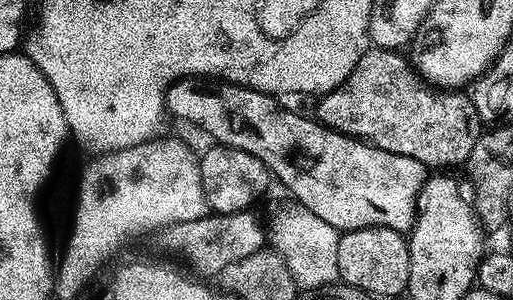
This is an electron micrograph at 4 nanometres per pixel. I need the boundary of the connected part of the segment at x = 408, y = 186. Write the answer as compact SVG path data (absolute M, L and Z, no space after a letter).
M200 77L190 79L180 79L171 89L168 90L168 98L166 100L166 111L169 116L173 115L176 119L181 119L184 123L193 123L196 127L201 127L206 134L212 138L219 146L233 147L234 149L242 149L246 153L250 153L254 157L258 157L258 161L262 161L268 166L271 178L276 179L289 191L291 198L295 202L300 203L317 217L322 217L323 221L332 225L334 229L343 233L346 231L357 231L363 227L385 227L386 229L394 229L401 233L411 232L412 227L416 223L418 214L417 203L420 197L420 190L424 187L426 178L426 168L412 157L398 156L396 153L390 153L384 149L373 146L369 142L365 142L360 138L352 138L344 135L342 132L333 131L329 127L325 127L315 118L307 119L304 115L299 115L296 111L287 111L284 107L279 107L277 100L271 95L263 95L260 91L255 91L249 87L233 87L225 85L220 81L205 81Z

